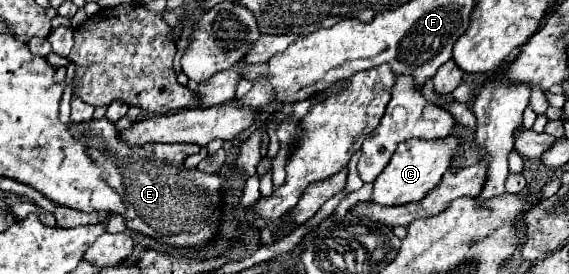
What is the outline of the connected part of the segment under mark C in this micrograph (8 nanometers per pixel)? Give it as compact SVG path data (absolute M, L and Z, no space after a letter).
M450 135L446 139L430 139L430 141L406 139L404 143L398 145L396 153L392 155L382 175L376 177L372 201L380 205L404 205L404 203L420 201L430 189L434 189L440 183L444 171L450 169L452 159L458 157L460 151L462 151L462 141L456 135Z

